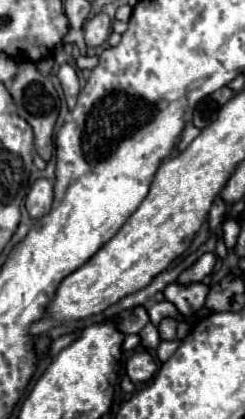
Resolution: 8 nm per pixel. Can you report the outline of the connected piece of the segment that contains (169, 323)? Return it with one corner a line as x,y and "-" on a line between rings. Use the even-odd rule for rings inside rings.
164,319
160,325
158,325
158,331
160,331
160,337
164,341
174,341
178,339
176,337
176,321
174,319

